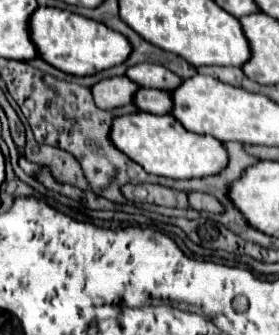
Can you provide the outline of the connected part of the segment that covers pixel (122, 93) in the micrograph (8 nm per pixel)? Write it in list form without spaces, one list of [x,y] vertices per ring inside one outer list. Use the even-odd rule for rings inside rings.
[[[127,76],[105,78],[105,80],[99,80],[99,82],[91,88],[93,98],[95,98],[95,104],[97,104],[99,108],[103,108],[103,110],[117,108],[117,106],[123,106],[123,104],[133,102],[135,90],[137,90],[135,82],[127,80]]]

